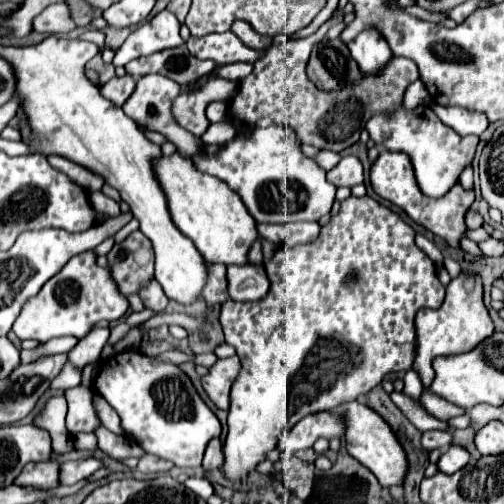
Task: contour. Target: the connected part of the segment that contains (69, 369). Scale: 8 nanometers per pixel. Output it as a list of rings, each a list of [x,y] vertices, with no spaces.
[[[66,363],[58,373],[58,377],[52,381],[52,389],[66,391],[70,387],[76,387],[80,383],[80,373],[82,373],[80,369],[74,369],[70,363]]]

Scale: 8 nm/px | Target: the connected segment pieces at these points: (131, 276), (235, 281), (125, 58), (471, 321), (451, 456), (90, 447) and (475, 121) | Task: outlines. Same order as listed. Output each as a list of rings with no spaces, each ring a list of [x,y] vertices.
[[[130,233],[108,253],[108,269],[116,279],[120,293],[138,293],[154,277],[154,257],[150,241],[140,233]]]
[[[244,263],[236,267],[226,267],[226,269],[228,269],[226,271],[226,279],[228,279],[226,293],[230,295],[230,299],[256,301],[268,293],[270,281],[262,265]]]
[[[168,9],[160,11],[150,21],[142,23],[136,31],[128,35],[128,39],[116,51],[116,57],[112,61],[114,67],[126,65],[128,61],[142,57],[142,55],[152,55],[156,51],[164,51],[164,49],[182,45],[184,41],[178,31],[180,31],[178,19]]]
[[[462,271],[456,279],[452,279],[446,287],[446,299],[440,309],[420,309],[416,313],[416,361],[412,365],[418,371],[424,389],[428,389],[428,381],[432,381],[432,357],[438,355],[458,355],[474,349],[480,341],[488,339],[494,333],[494,323],[484,307],[484,285],[480,275]]]
[[[452,445],[452,447],[448,447],[448,449],[442,453],[442,457],[438,459],[436,465],[438,465],[438,471],[440,471],[440,473],[452,475],[452,473],[460,471],[468,461],[470,461],[468,451],[462,449],[462,447],[458,447],[458,445]]]
[[[80,433],[74,437],[74,447],[78,451],[94,451],[97,445],[97,437],[94,433]]]
[[[435,102],[430,107],[444,121],[444,124],[454,129],[458,135],[480,136],[484,133],[484,129],[488,127],[488,119],[486,119],[484,113],[470,111],[470,109],[464,109],[464,107],[445,107]]]

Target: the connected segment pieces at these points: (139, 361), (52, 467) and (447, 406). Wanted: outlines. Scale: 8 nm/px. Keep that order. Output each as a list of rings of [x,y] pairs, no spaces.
[[[122,351],[122,353],[114,355],[114,361],[110,359],[102,367],[102,373],[98,373],[94,385],[96,385],[98,393],[116,409],[124,435],[128,439],[132,439],[134,443],[138,443],[146,453],[152,453],[160,459],[168,459],[176,467],[192,467],[192,469],[200,467],[206,445],[212,439],[220,437],[220,433],[222,433],[222,425],[220,425],[218,417],[208,409],[208,405],[196,393],[192,381],[174,363],[154,365],[140,351]]]
[[[56,461],[28,463],[28,465],[24,465],[24,471],[14,481],[16,481],[16,485],[34,487],[34,489],[56,487],[58,485],[58,463]]]
[[[428,391],[422,393],[420,403],[426,407],[426,411],[430,415],[434,415],[436,419],[442,419],[442,421],[446,421],[450,417],[458,417],[458,415],[466,415],[468,413],[466,409],[462,409],[458,405],[452,405],[452,403],[444,401],[442,397],[436,397],[434,393],[428,393]]]

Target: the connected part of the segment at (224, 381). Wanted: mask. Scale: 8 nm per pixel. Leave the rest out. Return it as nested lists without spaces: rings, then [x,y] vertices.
[[[228,357],[228,359],[218,359],[202,377],[202,387],[218,409],[228,409],[230,387],[238,377],[238,371],[240,371],[240,359]]]

